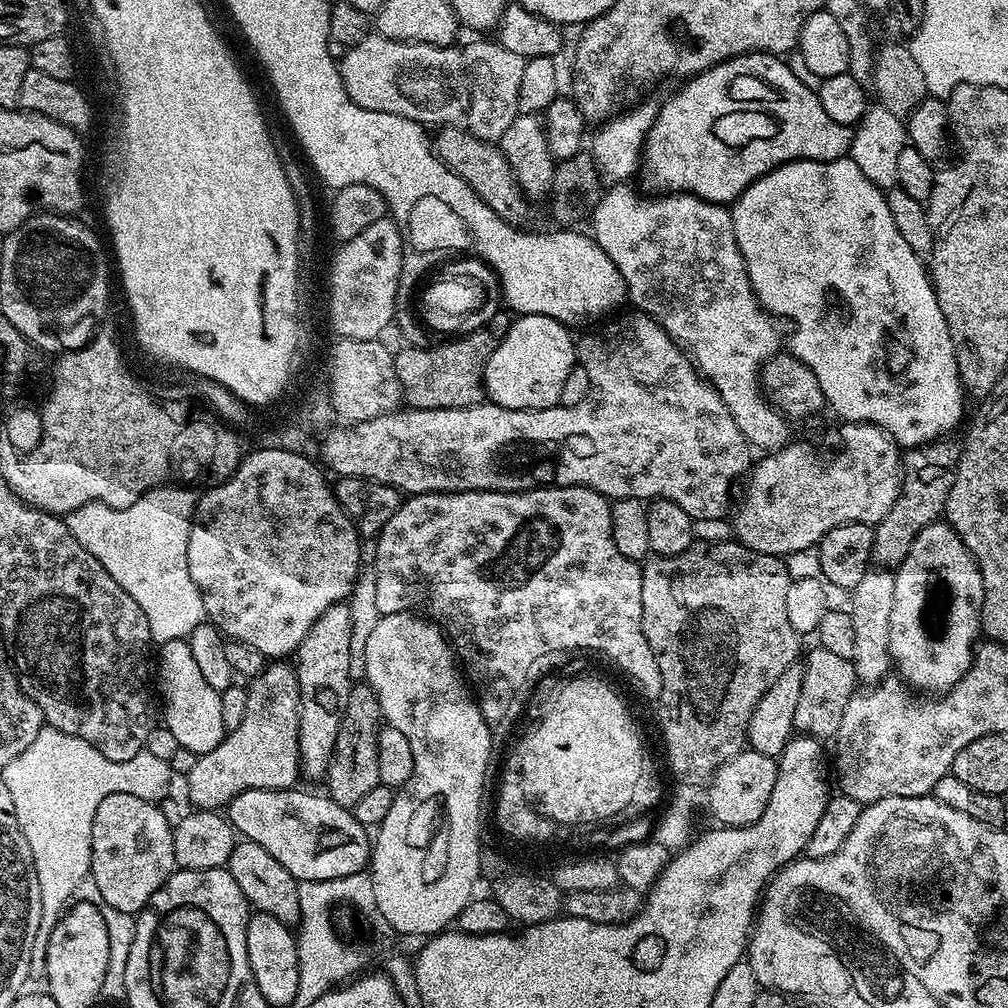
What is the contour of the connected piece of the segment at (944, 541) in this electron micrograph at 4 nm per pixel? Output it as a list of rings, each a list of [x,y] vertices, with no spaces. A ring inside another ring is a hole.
[[[937,522],[926,526],[918,538],[914,538],[910,554],[906,554],[894,575],[894,606],[890,606],[890,654],[895,671],[900,671],[899,679],[909,689],[921,688],[924,692],[930,692],[926,694],[948,692],[971,670],[976,636],[981,635],[980,611],[984,587],[980,567],[958,533],[947,522]]]

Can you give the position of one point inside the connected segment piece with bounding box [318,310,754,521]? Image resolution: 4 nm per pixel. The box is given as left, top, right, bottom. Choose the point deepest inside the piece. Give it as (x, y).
(651, 426)

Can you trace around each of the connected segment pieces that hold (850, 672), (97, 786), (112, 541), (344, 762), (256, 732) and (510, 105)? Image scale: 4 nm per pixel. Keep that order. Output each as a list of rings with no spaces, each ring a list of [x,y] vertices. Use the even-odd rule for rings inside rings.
[[[813,646],[806,656],[807,652],[802,660],[804,677],[802,694],[794,710],[794,729],[797,733],[828,742],[838,734],[838,726],[842,726],[842,714],[846,714],[846,706],[857,691],[856,671],[851,660],[838,658],[838,654],[819,646]]]
[[[45,726],[38,734],[38,738],[34,738],[34,742],[30,742],[30,746],[26,746],[26,750],[22,750],[18,758],[14,758],[14,762],[10,762],[2,769],[6,790],[10,790],[10,798],[14,798],[14,815],[18,818],[18,826],[34,858],[34,870],[38,874],[38,890],[42,890],[42,922],[38,922],[38,934],[34,938],[33,961],[43,961],[56,921],[76,896],[78,882],[89,879],[92,866],[94,813],[98,810],[102,798],[125,792],[153,802],[163,801],[163,796],[168,792],[168,783],[172,780],[172,772],[168,768],[171,768],[169,761],[154,758],[154,754],[150,754],[147,750],[134,754],[134,758],[126,762],[114,762],[82,738]]]
[[[161,486],[143,492],[134,502],[125,508],[111,508],[105,504],[87,504],[78,510],[67,513],[66,523],[70,534],[82,542],[102,566],[142,606],[142,614],[146,614],[146,622],[150,622],[150,634],[157,645],[167,640],[182,640],[192,635],[194,626],[205,623],[206,613],[202,594],[198,586],[194,586],[194,578],[190,578],[190,566],[186,566],[186,546],[190,542],[192,515],[196,513],[197,493],[188,486]]]
[[[357,683],[352,689],[348,708],[342,718],[342,726],[338,730],[336,750],[332,754],[326,777],[327,795],[338,806],[349,810],[355,809],[356,804],[362,802],[365,794],[374,790],[374,786],[381,784],[378,774],[378,746],[376,745],[376,734],[381,727],[382,717],[376,695],[367,683]]]
[[[272,662],[268,669],[261,676],[256,676],[252,680],[252,684],[247,685],[246,691],[252,695],[252,708],[256,708],[256,716],[260,716],[260,712],[264,712],[264,720],[248,720],[248,724],[242,724],[237,728],[233,728],[236,734],[236,740],[272,740],[272,752],[228,752],[228,744],[222,742],[214,750],[209,752],[201,752],[195,757],[196,760],[192,764],[192,769],[188,772],[188,796],[193,800],[195,807],[200,810],[220,810],[229,805],[231,801],[242,791],[248,791],[251,788],[263,789],[291,789],[297,782],[296,776],[301,775],[300,771],[300,751],[298,750],[298,714],[300,713],[300,691],[298,690],[298,682],[296,681],[296,669],[288,662]]]
[[[472,38],[468,45],[463,45],[464,66],[468,69],[470,95],[466,113],[466,128],[480,140],[499,142],[510,122],[520,112],[518,89],[522,83],[522,70],[525,57],[506,50],[495,39]]]

